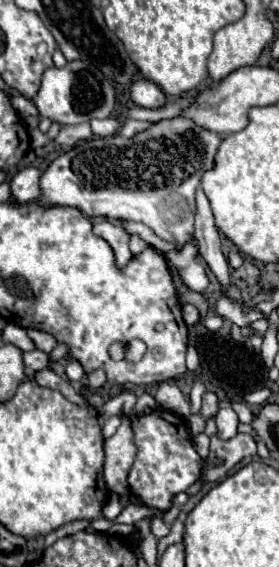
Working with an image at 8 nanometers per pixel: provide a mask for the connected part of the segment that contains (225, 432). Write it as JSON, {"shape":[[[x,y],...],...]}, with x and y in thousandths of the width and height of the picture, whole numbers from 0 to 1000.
{"shape":[[[824,718],[789,721],[774,732],[774,767],[789,774],[832,774],[846,767],[846,753],[853,753],[853,732],[839,728],[839,721]]]}

